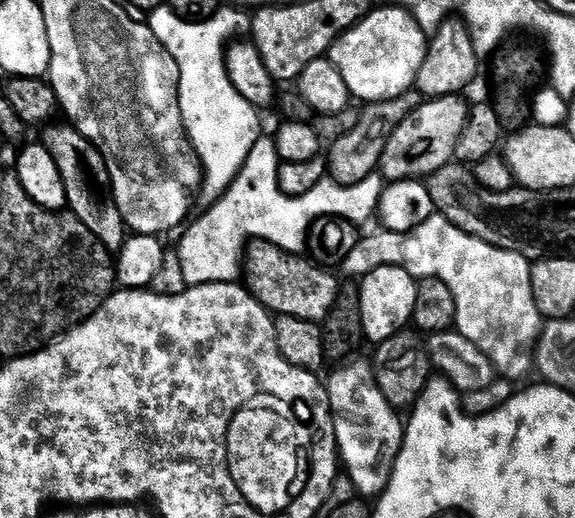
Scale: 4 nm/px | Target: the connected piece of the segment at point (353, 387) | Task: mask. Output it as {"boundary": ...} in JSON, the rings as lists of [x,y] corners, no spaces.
{"boundary":[[[356,360],[326,380],[326,395],[329,409],[339,414],[338,420],[332,424],[332,436],[348,470],[347,477],[361,497],[377,497],[387,488],[391,475],[389,467],[395,463],[400,452],[405,429],[402,418],[399,418],[401,415],[377,390],[375,375],[366,360]]]}

